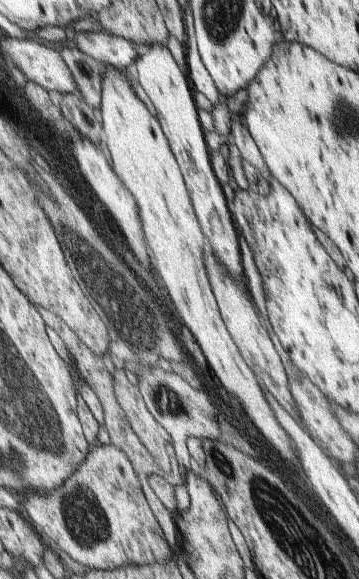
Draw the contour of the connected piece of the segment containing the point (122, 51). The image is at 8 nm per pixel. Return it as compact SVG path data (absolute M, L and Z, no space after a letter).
M81 31L72 43L87 56L117 71L124 71L138 53L133 42L104 31Z

